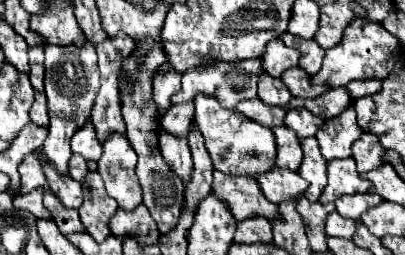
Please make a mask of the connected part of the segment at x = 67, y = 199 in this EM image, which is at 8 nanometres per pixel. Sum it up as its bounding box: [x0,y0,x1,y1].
[43,159,83,209]

